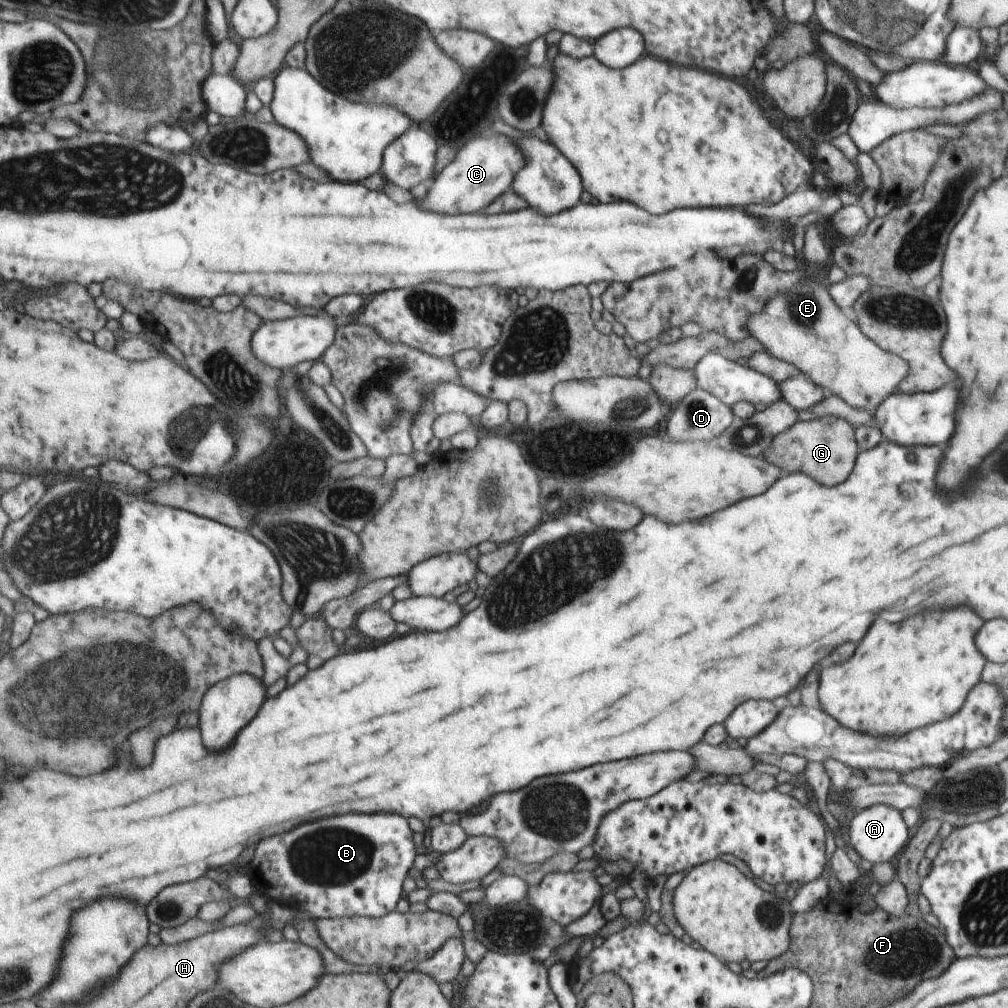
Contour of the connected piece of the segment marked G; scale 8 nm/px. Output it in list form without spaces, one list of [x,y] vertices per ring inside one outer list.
[[[822,416],[808,421],[795,421],[783,432],[773,435],[760,456],[780,470],[782,474],[801,473],[813,476],[813,480],[835,486],[843,482],[855,468],[857,444],[853,440],[853,428],[838,416]]]

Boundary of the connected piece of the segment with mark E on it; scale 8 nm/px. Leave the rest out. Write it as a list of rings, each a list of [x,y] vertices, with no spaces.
[[[815,278],[801,279],[786,291],[775,293],[764,302],[764,307],[748,316],[748,339],[761,343],[765,352],[773,358],[794,366],[809,381],[822,388],[824,393],[838,396],[845,404],[856,409],[871,409],[893,394],[900,380],[907,376],[908,364],[901,357],[882,351],[859,330],[859,327],[843,315],[841,308],[827,293],[828,287]]]

